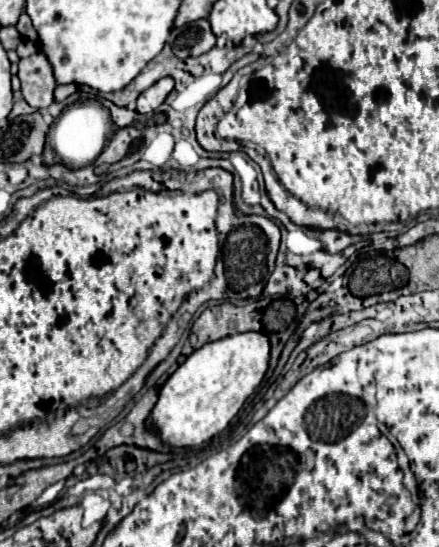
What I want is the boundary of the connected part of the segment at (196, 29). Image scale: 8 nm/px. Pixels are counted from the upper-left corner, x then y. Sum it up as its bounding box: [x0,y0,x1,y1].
[168,20,216,58]

